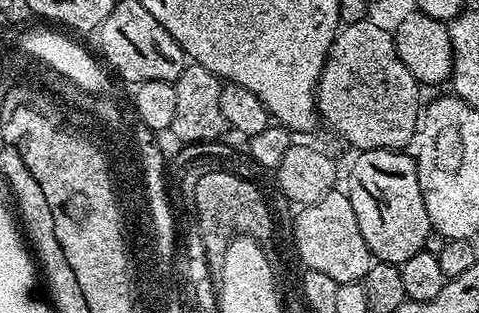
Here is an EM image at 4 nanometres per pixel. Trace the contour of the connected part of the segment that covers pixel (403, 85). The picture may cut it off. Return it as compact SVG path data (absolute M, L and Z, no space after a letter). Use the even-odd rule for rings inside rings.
M365 19L343 26L337 32L326 63L322 67L320 82L316 85L316 108L323 124L325 121L338 136L345 137L353 145L353 150L403 150L408 144L413 144L417 126L421 122L420 92L421 86L414 79L414 75L406 71L406 63L398 59L393 34L389 30L387 33L382 26L375 25L372 19Z

